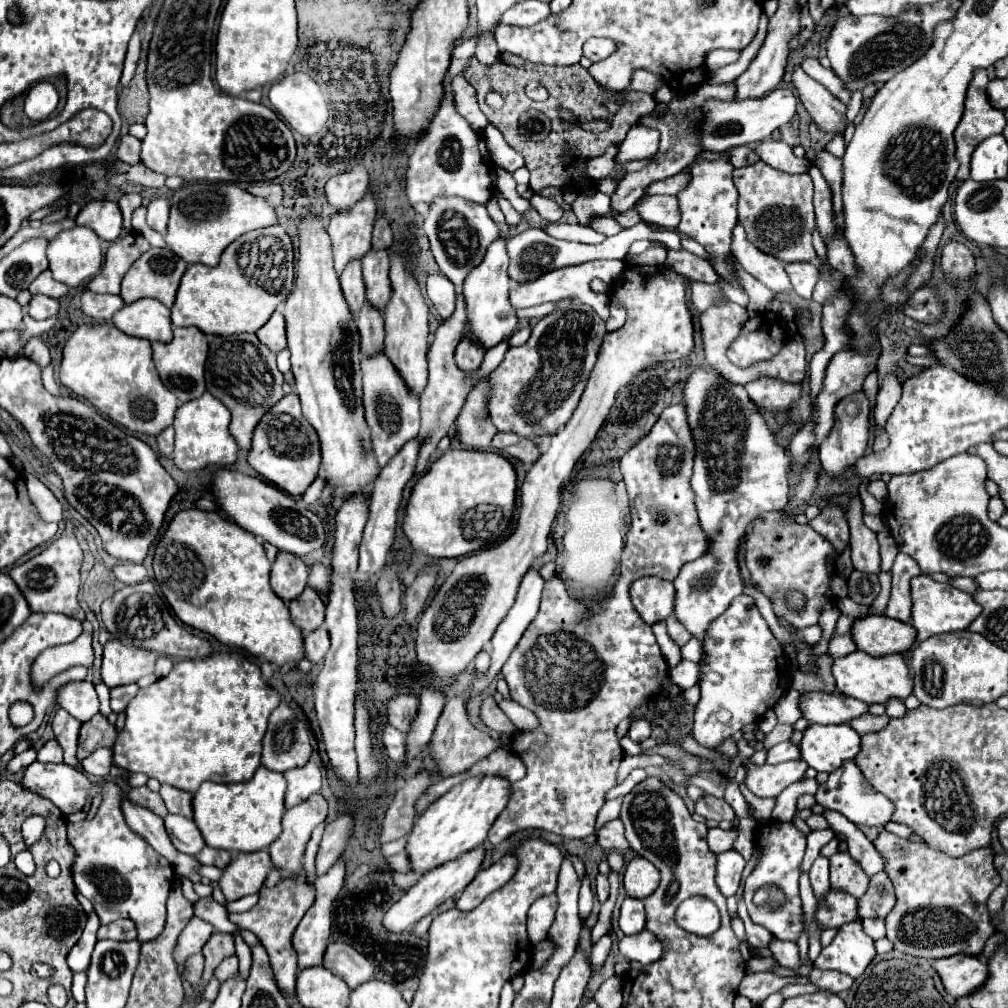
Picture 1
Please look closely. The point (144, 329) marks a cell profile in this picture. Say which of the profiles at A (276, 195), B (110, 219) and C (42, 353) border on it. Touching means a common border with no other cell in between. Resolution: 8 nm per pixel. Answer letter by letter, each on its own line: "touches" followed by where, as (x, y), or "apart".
A: apart
B: apart
C: apart

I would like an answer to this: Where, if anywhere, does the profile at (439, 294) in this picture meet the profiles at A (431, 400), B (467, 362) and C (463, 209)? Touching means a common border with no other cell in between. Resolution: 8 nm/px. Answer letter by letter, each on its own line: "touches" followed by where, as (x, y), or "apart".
A: touches (455, 307)
B: apart
C: touches (450, 281)

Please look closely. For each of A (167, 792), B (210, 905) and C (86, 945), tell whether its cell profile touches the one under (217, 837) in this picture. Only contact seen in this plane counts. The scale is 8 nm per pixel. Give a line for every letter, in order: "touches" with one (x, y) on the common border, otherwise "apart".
A: touches (191, 806)
B: apart
C: apart

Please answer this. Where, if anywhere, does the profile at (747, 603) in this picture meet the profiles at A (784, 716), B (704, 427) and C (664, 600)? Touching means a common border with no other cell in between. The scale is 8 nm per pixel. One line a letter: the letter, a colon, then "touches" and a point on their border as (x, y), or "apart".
A: touches (780, 697)
B: touches (719, 616)
C: apart

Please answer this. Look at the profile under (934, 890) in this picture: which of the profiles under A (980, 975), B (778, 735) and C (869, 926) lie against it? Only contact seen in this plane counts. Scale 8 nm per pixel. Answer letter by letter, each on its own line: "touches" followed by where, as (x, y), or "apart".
A: touches (956, 954)
B: apart
C: touches (885, 927)

